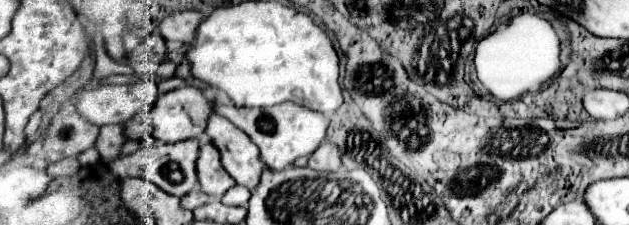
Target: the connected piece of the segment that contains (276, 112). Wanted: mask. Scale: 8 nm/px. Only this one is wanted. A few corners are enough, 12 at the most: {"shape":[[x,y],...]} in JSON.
{"shape":[[215,103],[273,171],[311,155],[325,115],[289,103],[253,109]]}

